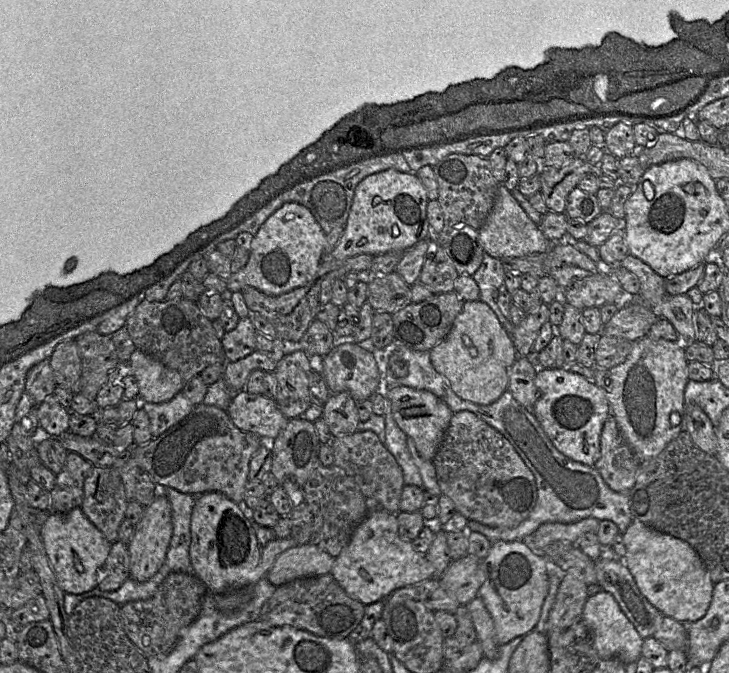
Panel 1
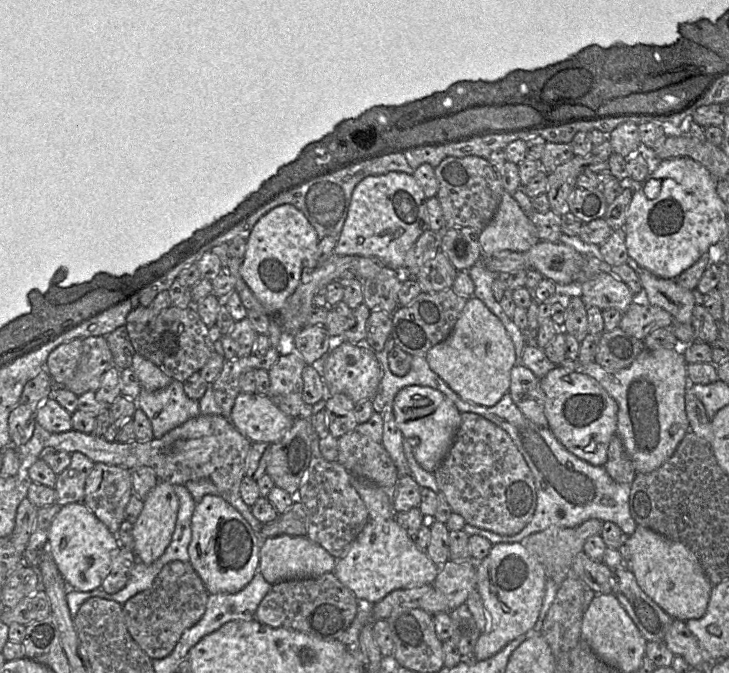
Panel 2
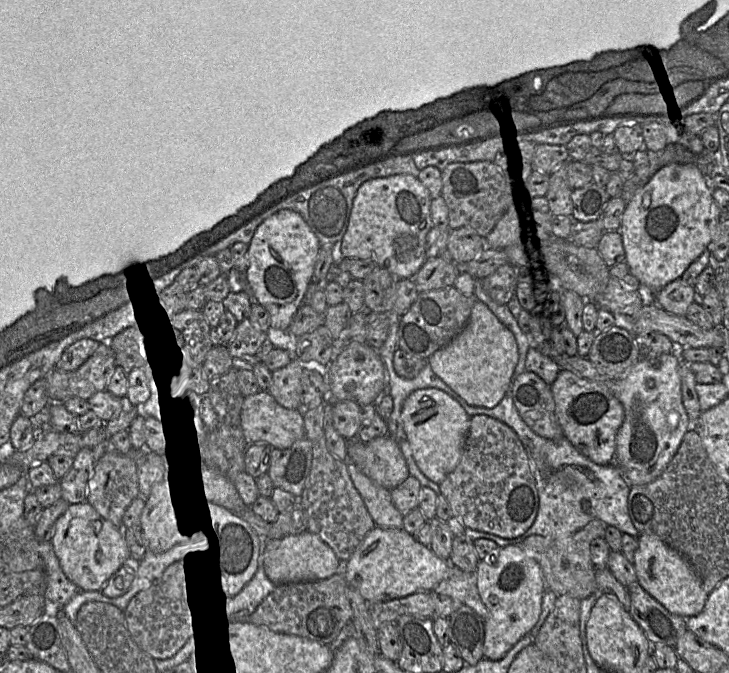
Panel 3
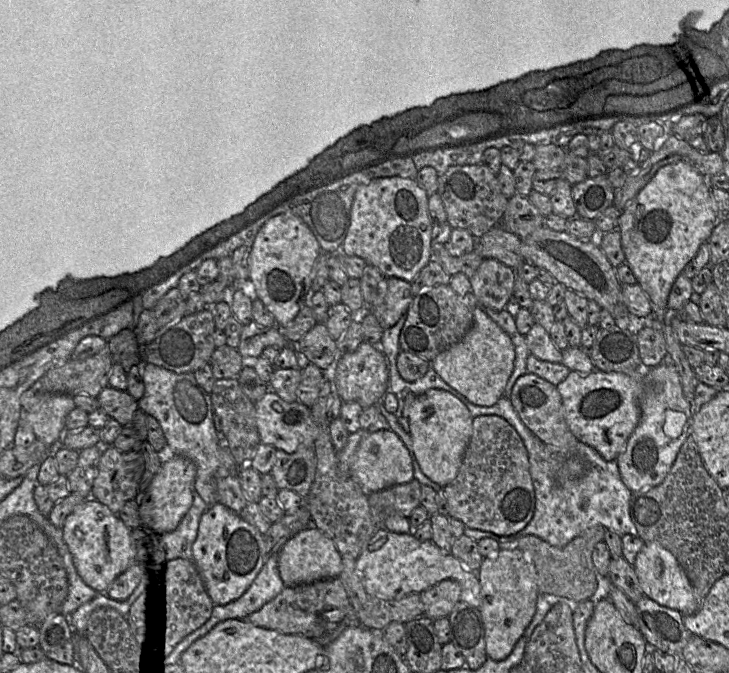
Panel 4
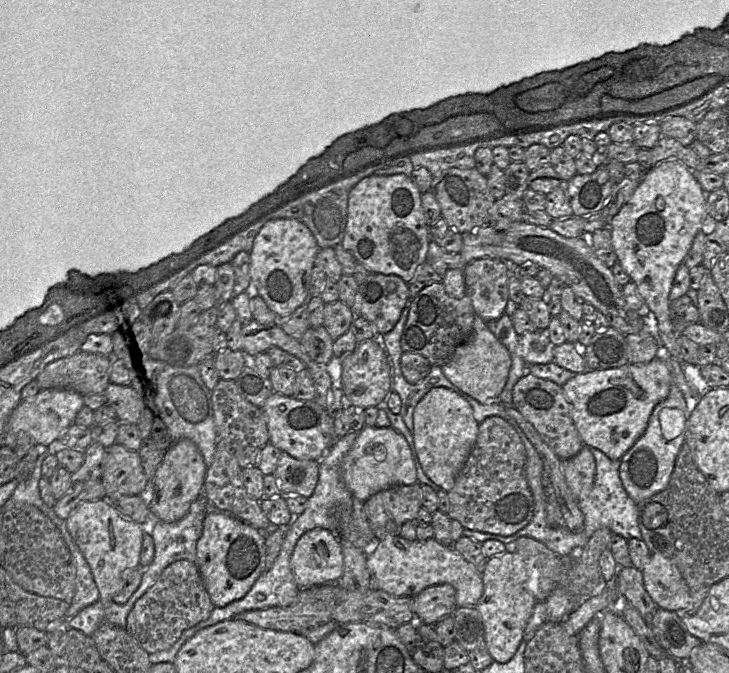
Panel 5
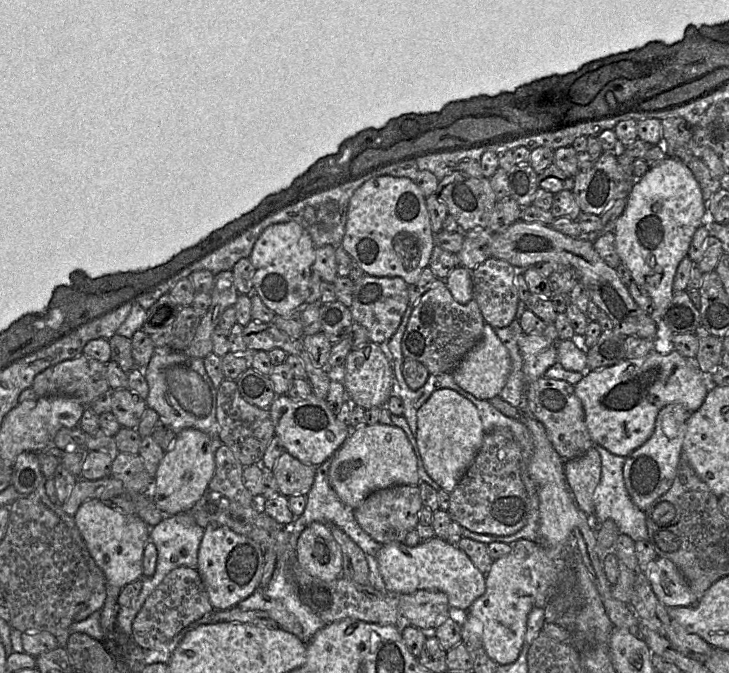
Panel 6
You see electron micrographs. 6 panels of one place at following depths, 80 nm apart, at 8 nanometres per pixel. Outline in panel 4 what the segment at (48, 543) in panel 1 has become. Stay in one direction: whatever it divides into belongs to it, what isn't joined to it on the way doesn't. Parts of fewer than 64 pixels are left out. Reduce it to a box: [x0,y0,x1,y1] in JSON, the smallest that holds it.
[61,497,133,593]

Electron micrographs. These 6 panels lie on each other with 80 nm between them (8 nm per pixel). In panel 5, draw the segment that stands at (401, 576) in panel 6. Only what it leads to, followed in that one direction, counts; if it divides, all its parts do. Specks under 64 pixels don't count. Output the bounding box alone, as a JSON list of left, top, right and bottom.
[366,535,483,607]

